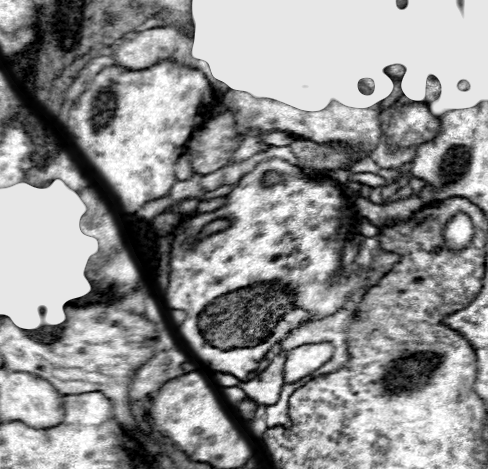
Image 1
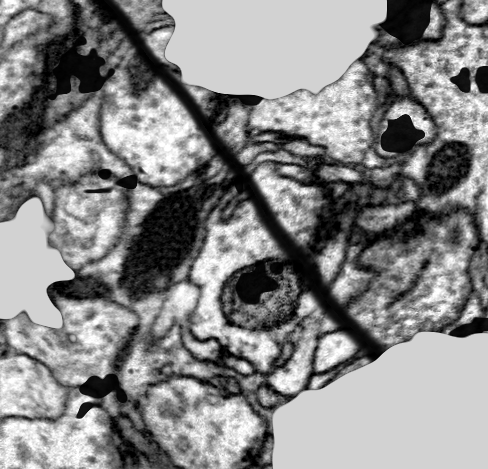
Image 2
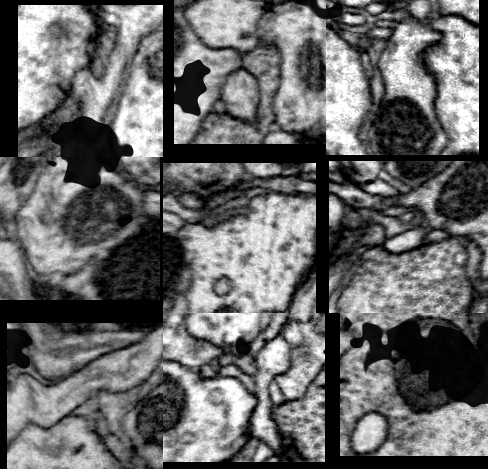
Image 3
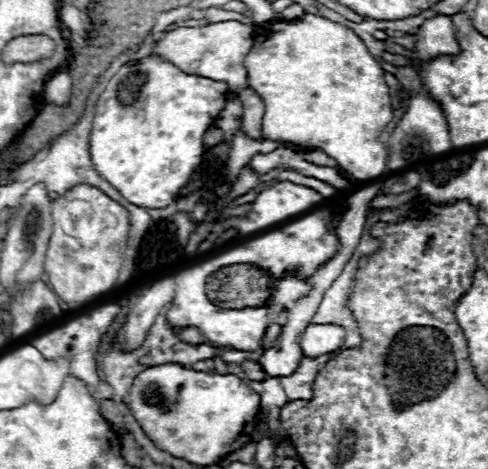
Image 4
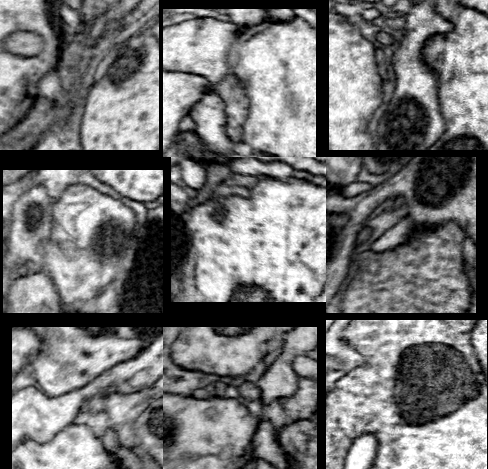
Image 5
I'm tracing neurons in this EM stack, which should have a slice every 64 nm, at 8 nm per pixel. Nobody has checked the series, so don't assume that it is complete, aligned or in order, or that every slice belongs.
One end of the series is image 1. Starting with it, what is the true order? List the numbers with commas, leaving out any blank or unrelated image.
1, 2, 4, 5, 3

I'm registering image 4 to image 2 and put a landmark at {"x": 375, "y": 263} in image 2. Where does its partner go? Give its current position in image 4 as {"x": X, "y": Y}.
{"x": 391, "y": 232}

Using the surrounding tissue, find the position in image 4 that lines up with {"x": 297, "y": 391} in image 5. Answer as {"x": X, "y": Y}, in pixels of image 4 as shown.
{"x": 296, "y": 363}

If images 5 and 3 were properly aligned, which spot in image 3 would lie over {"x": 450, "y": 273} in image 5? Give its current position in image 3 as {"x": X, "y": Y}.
{"x": 455, "y": 274}

